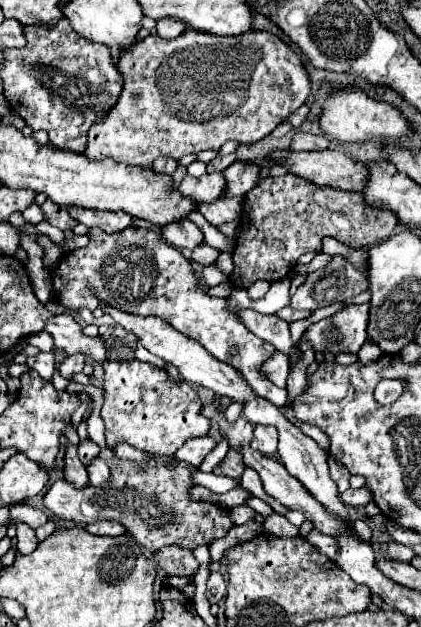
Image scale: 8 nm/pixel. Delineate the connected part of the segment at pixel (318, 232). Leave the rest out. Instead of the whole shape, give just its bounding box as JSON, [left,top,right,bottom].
[231,174,397,288]

